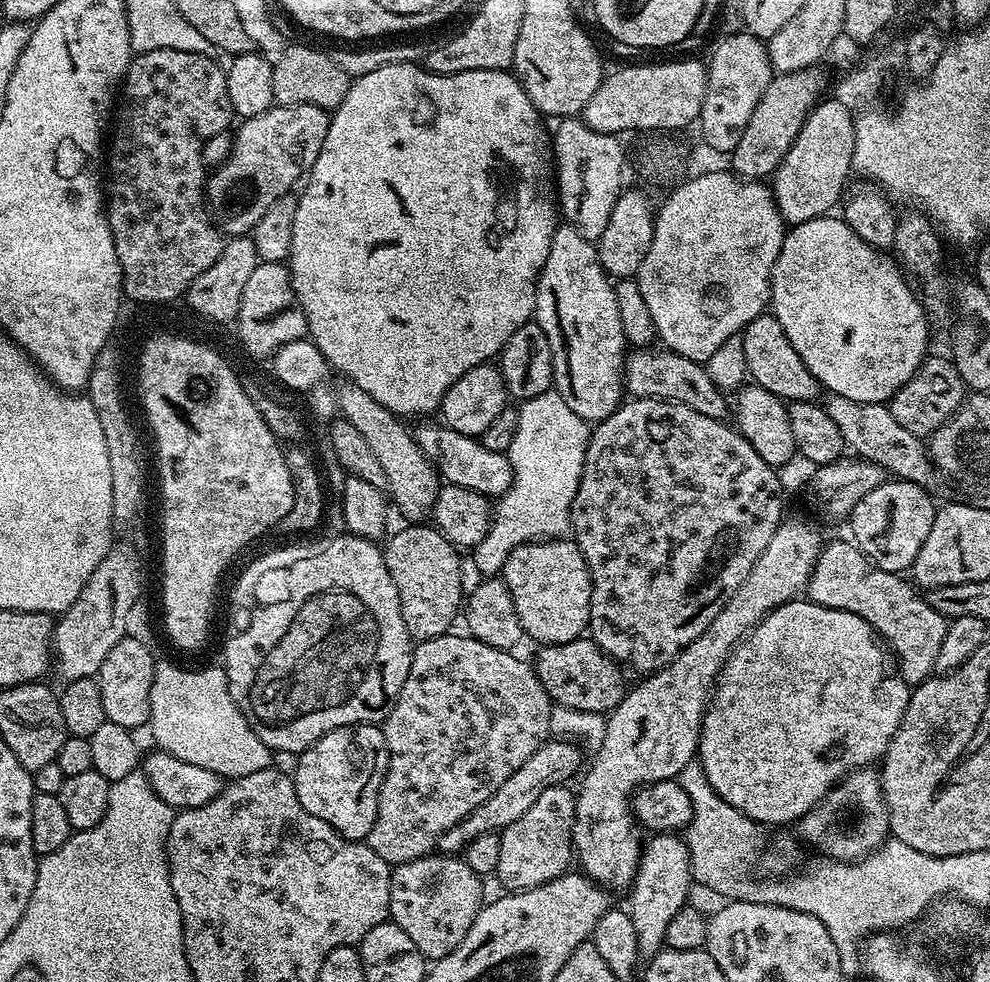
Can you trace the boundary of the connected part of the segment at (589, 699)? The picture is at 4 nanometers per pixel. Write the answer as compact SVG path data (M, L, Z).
M591 638L541 647L535 655L534 667L553 705L569 707L570 710L607 714L626 691L621 665L607 656Z

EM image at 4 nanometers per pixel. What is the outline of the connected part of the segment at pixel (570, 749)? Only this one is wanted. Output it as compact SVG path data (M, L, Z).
M571 739L545 740L538 746L538 750L534 750L534 754L530 754L530 758L526 758L526 762L522 762L522 766L518 766L518 770L514 770L514 774L510 774L510 778L506 778L506 782L502 782L502 786L498 786L496 793L485 804L478 806L478 810L470 813L465 820L450 826L450 830L441 834L439 851L444 854L463 853L467 845L480 835L509 828L514 822L518 822L518 818L522 818L522 814L526 814L526 810L534 806L534 798L538 798L542 790L567 785L568 779L576 771L581 771L579 751L581 749Z

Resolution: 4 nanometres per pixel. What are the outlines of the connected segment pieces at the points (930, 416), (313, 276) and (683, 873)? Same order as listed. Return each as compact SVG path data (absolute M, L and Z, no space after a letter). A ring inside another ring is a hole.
M929 355L914 378L910 378L910 382L906 382L906 386L902 386L902 390L898 390L898 394L894 394L890 401L894 419L921 438L931 437L943 424L947 424L950 417L960 411L966 399L966 385L959 376L959 370L947 355L944 356Z
M416 62L382 65L378 66L376 70L370 70L368 74L355 77L349 83L346 98L342 98L340 105L331 113L326 130L326 142L322 142L322 150L318 154L314 166L307 173L306 183L303 185L303 188L305 187L304 193L299 193L296 202L294 234L290 238L290 254L286 263L289 272L292 273L294 294L306 314L308 336L312 343L318 346L318 350L328 359L329 365L335 371L337 368L344 375L343 379L347 383L366 390L366 394L370 394L370 398L374 398L374 402L382 402L382 406L386 406L386 410L390 410L395 416L401 418L409 418L408 416L431 417L428 415L439 409L446 390L450 390L450 386L454 386L454 382L458 382L458 378L462 378L462 374L466 374L466 370L474 370L474 366L489 363L493 358L499 357L501 350L504 349L510 338L510 334L514 334L514 330L518 330L523 324L527 324L533 319L536 311L536 279L540 276L542 266L550 254L550 242L558 227L558 181L554 159L554 140L549 129L548 132L544 129L543 122L545 123L542 114L530 102L530 98L524 92L524 87L520 85L520 81L511 71L466 70L458 74L441 76L440 73L430 72L427 67Z
M670 832L649 835L643 845L640 864L636 867L636 877L633 878L630 889L630 915L641 957L657 956L665 947L666 930L674 919L674 914L678 914L678 910L689 903L688 887L693 887L693 884L687 843L679 835Z

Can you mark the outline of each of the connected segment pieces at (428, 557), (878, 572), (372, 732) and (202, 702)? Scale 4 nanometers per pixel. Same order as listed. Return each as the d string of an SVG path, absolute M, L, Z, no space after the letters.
M412 522L404 527L408 528L402 529L401 532L393 531L387 537L388 545L385 543L382 548L386 570L390 570L390 578L394 578L394 586L398 590L398 602L402 606L402 622L406 622L406 630L416 642L447 636L453 631L452 623L455 620L457 623L461 615L462 601L466 596L464 580L460 577L461 553L456 545L447 540L434 526L424 522Z
M836 540L833 544L825 543L821 547L820 557L817 558L814 570L808 579L807 599L826 608L858 614L858 618L868 623L875 630L877 637L890 649L898 665L898 675L910 686L922 683L936 672L938 650L942 650L942 642L946 638L949 621L942 614L938 614L938 610L934 610L934 606L930 606L927 599L903 575L873 566L855 543L845 540Z
M351 724L349 728L339 728L314 742L305 752L299 753L294 771L298 802L314 818L322 818L338 834L347 840L367 841L374 818L378 812L378 794L384 781L384 770L388 763L388 751L384 749L384 733L374 724Z
M157 663L150 690L148 724L152 728L153 738L160 743L157 744L159 751L169 752L174 758L182 758L182 762L202 766L202 770L210 770L225 778L254 774L263 768L273 767L274 764L272 749L260 741L258 734L254 734L238 706L232 701L228 679L220 666L204 668L201 672L187 672L186 669L175 668L172 664Z

